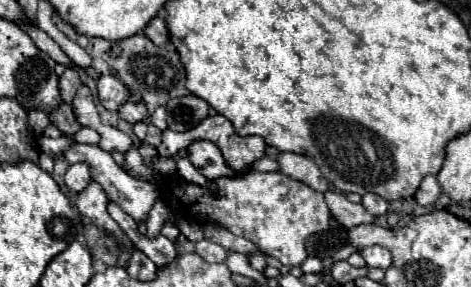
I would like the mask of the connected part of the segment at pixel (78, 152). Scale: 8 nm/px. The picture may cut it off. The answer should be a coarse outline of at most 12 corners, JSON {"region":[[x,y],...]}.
{"region":[[75,144],[69,164],[91,166],[109,200],[137,222],[159,198],[155,184],[137,180],[99,146]]}

